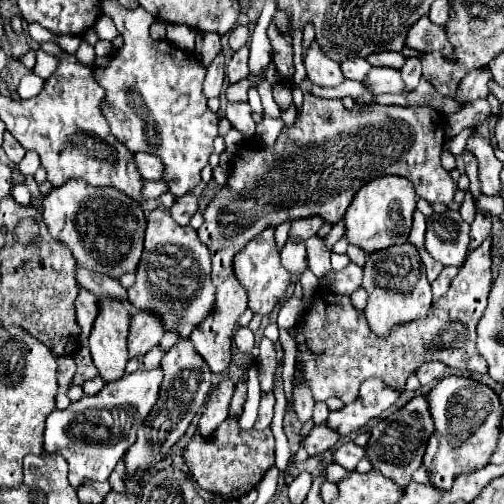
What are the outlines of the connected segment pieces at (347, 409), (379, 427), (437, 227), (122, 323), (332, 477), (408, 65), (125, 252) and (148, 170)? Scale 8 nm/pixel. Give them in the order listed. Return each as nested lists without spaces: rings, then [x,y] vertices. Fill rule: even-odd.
[[[367,379],[361,385],[359,395],[361,397],[355,403],[345,405],[341,411],[331,411],[325,425],[345,437],[359,431],[363,425],[369,423],[369,419],[379,417],[399,397],[399,393],[385,387],[381,379]]]
[[[415,395],[405,407],[401,407],[393,415],[381,419],[371,429],[367,457],[371,459],[371,463],[377,471],[381,471],[385,477],[393,479],[397,485],[407,487],[407,483],[411,483],[413,473],[423,463],[423,451],[427,449],[427,439],[433,433],[435,433],[435,423],[433,423],[429,407],[427,407],[427,397]]]
[[[459,211],[433,213],[427,219],[425,249],[433,259],[443,265],[461,267],[469,251],[469,223],[465,223]]]
[[[99,301],[99,317],[95,319],[89,347],[93,363],[105,383],[121,379],[125,375],[127,355],[127,331],[131,315],[121,303]]]
[[[331,463],[329,467],[327,467],[327,481],[333,481],[333,483],[339,483],[339,479],[343,479],[343,477],[347,477],[351,471],[347,471],[345,467],[339,467],[337,463]]]
[[[409,57],[405,61],[405,65],[401,67],[401,77],[405,81],[405,89],[407,91],[413,91],[419,85],[419,79],[421,79],[421,63],[419,63],[419,57]]]
[[[67,181],[61,187],[55,187],[43,199],[43,221],[49,233],[59,239],[65,247],[71,249],[73,257],[79,265],[87,267],[89,271],[99,271],[113,279],[121,279],[123,273],[135,273],[139,267],[139,259],[143,255],[143,235],[147,227],[147,219],[143,207],[135,203],[131,197],[115,191],[111,187],[91,187],[83,181]]]
[[[135,153],[135,161],[139,165],[139,171],[143,175],[143,179],[163,179],[163,163],[159,163],[159,159],[155,159],[155,155],[151,153]]]

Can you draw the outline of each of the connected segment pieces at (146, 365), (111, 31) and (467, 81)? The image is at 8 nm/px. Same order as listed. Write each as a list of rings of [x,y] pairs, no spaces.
[[[157,345],[155,349],[151,349],[151,351],[143,357],[143,369],[153,369],[153,367],[157,367],[157,365],[161,363],[163,355],[165,355],[165,351],[163,351],[159,345]]]
[[[103,15],[103,19],[99,19],[99,23],[95,25],[95,31],[97,31],[99,39],[107,39],[107,41],[113,41],[113,39],[117,37],[117,29],[115,29],[113,21],[111,21],[107,15]]]
[[[477,67],[475,71],[469,71],[461,79],[455,99],[461,99],[461,101],[485,99],[489,95],[489,87],[487,87],[489,81],[491,81],[491,73],[487,71],[487,67]]]

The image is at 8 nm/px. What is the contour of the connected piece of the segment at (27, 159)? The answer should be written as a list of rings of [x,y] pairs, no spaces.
[[[27,151],[25,157],[23,157],[23,161],[19,163],[19,171],[23,175],[35,175],[35,171],[39,167],[41,167],[41,163],[39,163],[39,155],[35,155],[35,151]]]

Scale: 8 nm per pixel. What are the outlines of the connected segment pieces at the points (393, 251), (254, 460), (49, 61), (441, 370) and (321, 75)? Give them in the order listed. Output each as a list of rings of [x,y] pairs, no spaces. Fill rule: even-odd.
[[[413,243],[393,245],[383,251],[373,251],[367,257],[363,267],[363,289],[369,293],[369,301],[365,307],[365,317],[373,333],[379,337],[387,337],[393,327],[411,323],[415,319],[427,317],[431,309],[431,285],[427,281],[427,273],[423,271],[423,261]]]
[[[227,417],[209,437],[203,437],[199,431],[191,437],[187,447],[183,449],[183,459],[195,479],[195,483],[209,491],[211,495],[217,495],[225,501],[241,499],[249,491],[257,487],[263,473],[273,465],[275,461],[275,437],[271,429],[249,429],[243,431],[239,427],[239,417]]]
[[[39,49],[37,51],[37,65],[33,67],[33,73],[37,73],[43,79],[49,79],[51,71],[55,69],[55,63],[57,63],[57,57],[53,57],[53,55]]]
[[[431,361],[431,363],[423,363],[423,365],[415,371],[415,375],[417,375],[417,379],[421,381],[423,387],[431,387],[433,383],[437,383],[437,381],[445,375],[445,369],[447,369],[445,363],[441,363],[441,361]]]
[[[317,43],[311,45],[305,57],[305,69],[307,69],[307,77],[319,87],[337,87],[339,83],[345,81],[339,63],[325,57]]]

